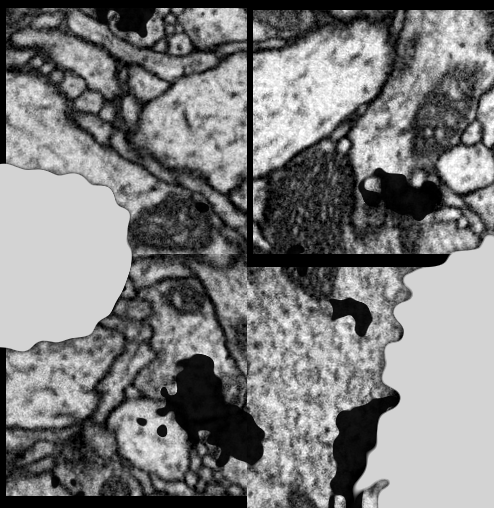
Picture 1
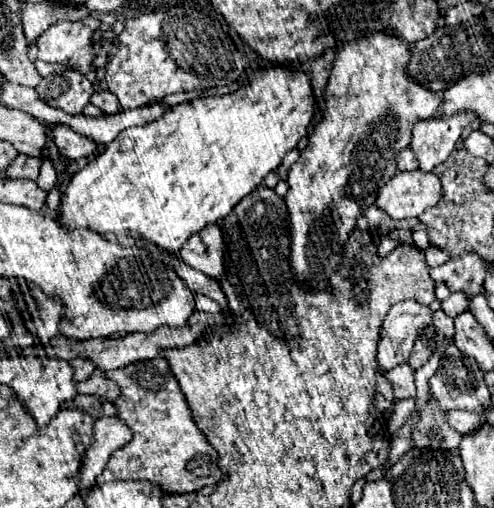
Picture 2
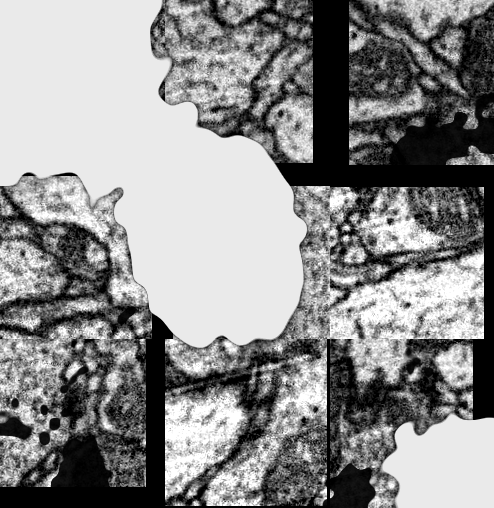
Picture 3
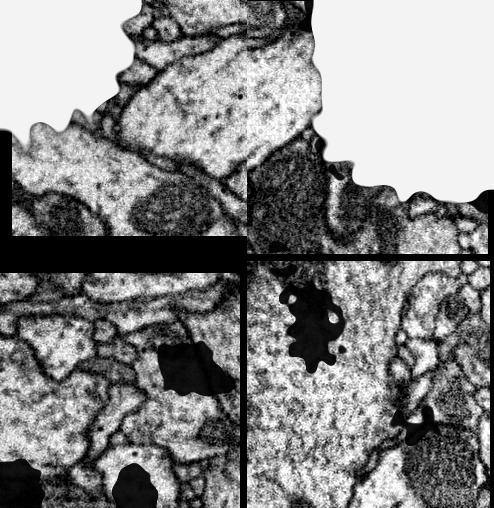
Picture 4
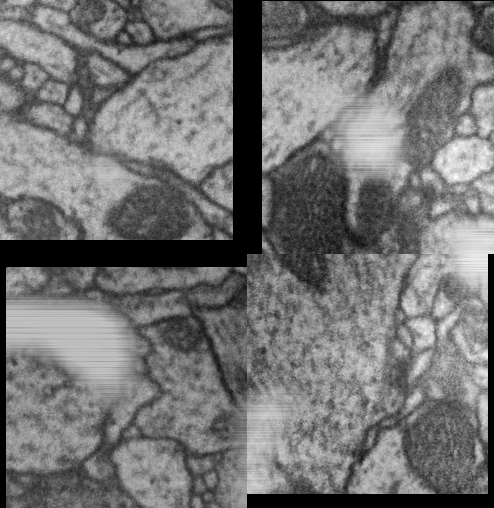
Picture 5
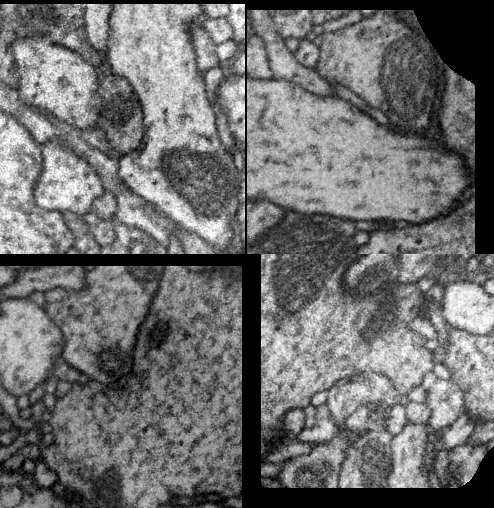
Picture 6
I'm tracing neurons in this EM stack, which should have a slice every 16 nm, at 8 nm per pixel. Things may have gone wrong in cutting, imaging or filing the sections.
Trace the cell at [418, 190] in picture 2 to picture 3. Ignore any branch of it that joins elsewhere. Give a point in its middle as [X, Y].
[465, 365]

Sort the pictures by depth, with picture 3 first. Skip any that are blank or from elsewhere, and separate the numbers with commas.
3, 1, 6, 4, 5, 2

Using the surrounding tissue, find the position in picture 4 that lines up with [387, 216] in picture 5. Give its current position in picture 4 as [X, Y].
[365, 216]

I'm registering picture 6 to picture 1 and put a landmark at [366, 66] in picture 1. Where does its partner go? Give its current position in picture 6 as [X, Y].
[432, 195]

